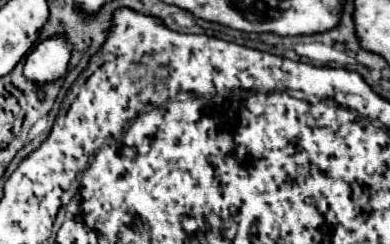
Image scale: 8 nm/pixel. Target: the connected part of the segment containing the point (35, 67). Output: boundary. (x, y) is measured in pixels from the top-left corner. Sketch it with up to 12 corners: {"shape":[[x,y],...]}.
{"shape":[[63,37],[41,41],[25,59],[35,83],[67,71],[71,45]]}

